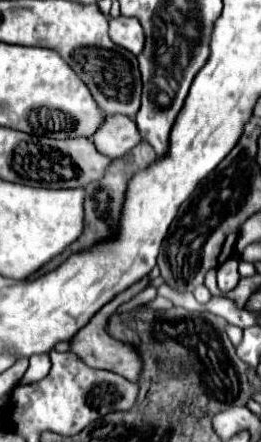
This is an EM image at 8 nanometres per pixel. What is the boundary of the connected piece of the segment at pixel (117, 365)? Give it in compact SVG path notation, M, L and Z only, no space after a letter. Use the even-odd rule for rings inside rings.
M148 276L144 277L138 283L135 283L126 289L124 293L120 293L118 297L114 297L110 303L106 303L98 313L96 317L90 319L90 323L86 327L82 327L80 333L76 333L76 337L72 339L72 351L78 353L78 357L82 357L82 361L86 361L86 365L94 367L94 369L106 369L106 371L112 371L112 373L118 373L122 375L124 379L130 379L130 381L138 381L140 379L140 371L142 371L142 357L140 353L134 349L134 345L130 343L122 343L114 337L110 337L106 331L104 331L104 325L108 323L108 315L112 315L124 301L132 299L136 293L140 293L150 284L150 279Z

